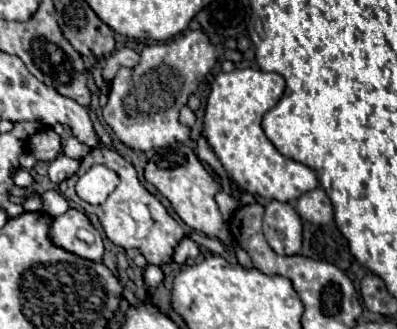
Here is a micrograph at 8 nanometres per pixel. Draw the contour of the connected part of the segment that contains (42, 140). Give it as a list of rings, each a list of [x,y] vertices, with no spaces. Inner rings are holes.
[[[48,128],[48,130],[40,130],[28,144],[28,152],[32,156],[36,156],[42,162],[50,162],[58,156],[60,152],[60,136]]]

